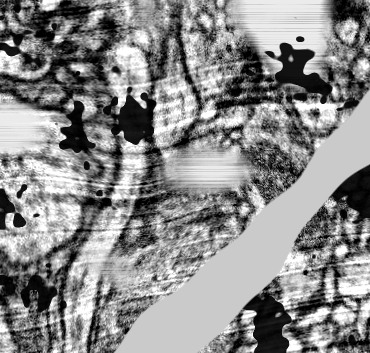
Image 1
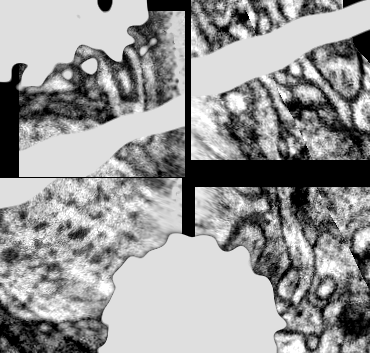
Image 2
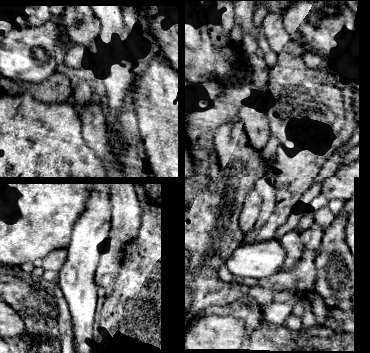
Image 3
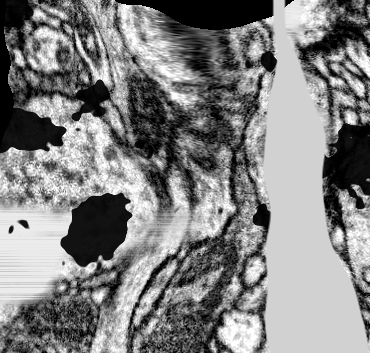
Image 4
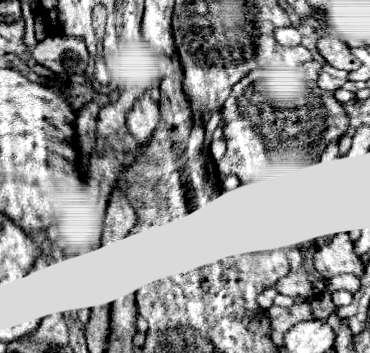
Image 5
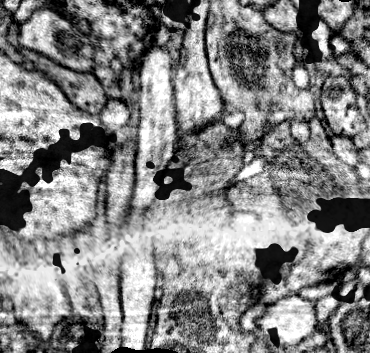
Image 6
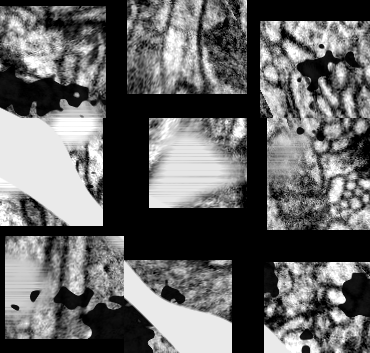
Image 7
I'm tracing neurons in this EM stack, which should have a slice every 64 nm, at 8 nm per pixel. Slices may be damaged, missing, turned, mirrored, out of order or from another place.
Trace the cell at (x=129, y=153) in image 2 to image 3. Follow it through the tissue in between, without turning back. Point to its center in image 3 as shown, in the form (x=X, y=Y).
(x=93, y=124)

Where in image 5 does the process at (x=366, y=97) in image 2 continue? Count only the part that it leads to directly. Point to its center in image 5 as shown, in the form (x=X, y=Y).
(x=332, y=78)

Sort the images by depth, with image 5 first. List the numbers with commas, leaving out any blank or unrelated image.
5, 7, 6, 1, 3, 4, 2

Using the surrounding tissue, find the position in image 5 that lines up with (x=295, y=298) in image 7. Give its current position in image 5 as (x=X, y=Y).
(x=297, y=286)

